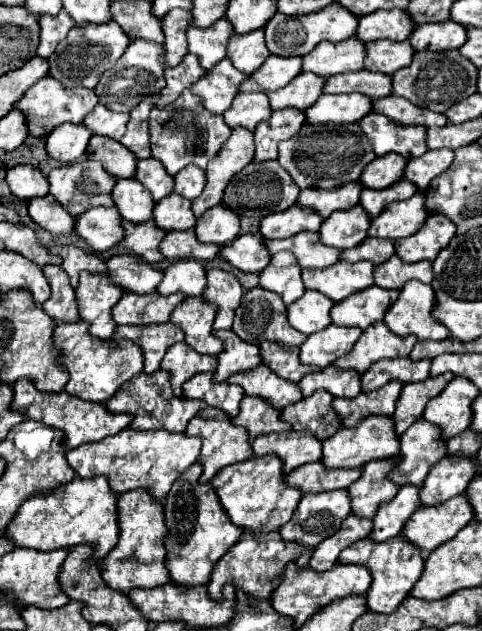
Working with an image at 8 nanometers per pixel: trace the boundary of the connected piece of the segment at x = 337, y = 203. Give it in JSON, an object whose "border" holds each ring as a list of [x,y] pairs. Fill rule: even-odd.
{"border":[[[344,183],[342,187],[334,187],[330,191],[318,191],[318,189],[304,189],[300,191],[298,205],[300,207],[312,207],[318,215],[324,219],[330,217],[334,211],[340,209],[350,209],[358,205],[362,191],[362,183]]]}

